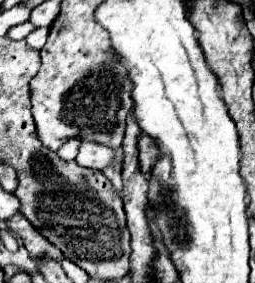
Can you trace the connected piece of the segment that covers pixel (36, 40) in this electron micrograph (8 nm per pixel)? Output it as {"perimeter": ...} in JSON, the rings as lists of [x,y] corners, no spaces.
{"perimeter":[[[35,28],[35,30],[25,38],[25,42],[27,42],[27,46],[29,46],[29,48],[41,50],[41,48],[43,48],[43,44],[45,44],[45,40],[47,40],[47,34],[49,34],[49,30],[47,30],[47,28]]]}

